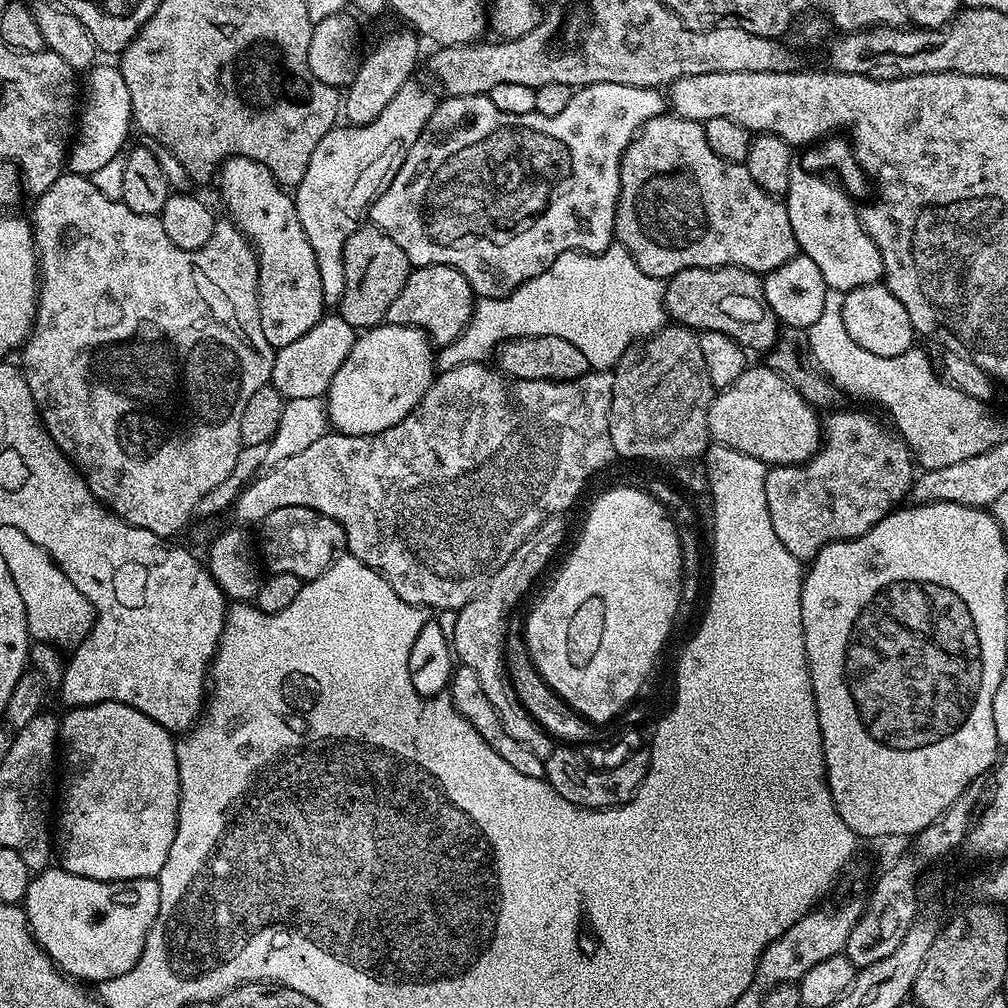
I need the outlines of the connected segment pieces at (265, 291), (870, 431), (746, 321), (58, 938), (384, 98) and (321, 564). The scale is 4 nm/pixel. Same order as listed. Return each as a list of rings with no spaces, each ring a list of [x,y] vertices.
[[[230,156],[218,169],[220,196],[228,203],[227,215],[238,222],[250,237],[259,259],[258,266],[258,318],[262,318],[262,334],[273,350],[280,349],[302,338],[308,330],[317,326],[326,315],[322,294],[322,278],[318,274],[318,262],[314,250],[310,250],[310,238],[302,230],[295,199],[272,179],[270,170],[245,156]]]
[[[852,408],[846,409],[845,412],[836,411],[832,410],[827,413],[826,419],[822,424],[820,451],[811,460],[807,460],[804,464],[777,464],[769,467],[768,473],[766,474],[766,506],[770,510],[770,526],[774,526],[774,534],[778,534],[778,542],[782,542],[782,546],[786,546],[786,550],[790,550],[790,554],[794,554],[794,558],[798,558],[801,562],[815,560],[818,553],[827,544],[833,544],[839,540],[853,540],[862,534],[866,534],[875,524],[882,522],[882,518],[890,515],[897,505],[901,503],[899,500],[903,496],[907,497],[912,491],[914,457],[908,451],[908,445],[900,439],[899,435],[887,423],[885,423],[886,425],[879,424],[868,412],[855,412]]]
[[[737,264],[725,268],[691,268],[674,274],[664,289],[664,306],[677,325],[697,333],[726,334],[726,338],[734,338],[749,353],[771,352],[782,333],[780,321],[764,297],[763,279]]]
[[[49,866],[37,871],[28,881],[22,901],[28,929],[40,949],[69,978],[80,982],[99,982],[126,974],[140,961],[148,932],[160,913],[160,881],[150,880],[91,880],[70,874],[65,868]]]
[[[403,30],[380,40],[368,52],[368,57],[359,61],[356,76],[347,85],[342,96],[342,116],[349,125],[369,124],[386,110],[390,98],[402,90],[404,84],[413,79],[412,71],[420,60],[420,44],[422,40],[415,31]]]
[[[282,506],[274,510],[274,514],[259,525],[258,531],[258,552],[263,567],[269,573],[294,574],[301,582],[318,578],[334,561],[345,555],[348,547],[346,534],[334,518],[326,518],[326,514],[306,506]]]

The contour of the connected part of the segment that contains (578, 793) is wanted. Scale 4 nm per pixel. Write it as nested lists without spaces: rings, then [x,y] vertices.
[[[572,746],[553,747],[550,758],[544,762],[543,779],[566,802],[574,802],[582,808],[617,808],[631,800],[636,788],[642,782],[646,770],[650,766],[651,751],[646,754],[625,755],[625,760],[617,768],[609,767],[607,770],[593,770],[581,767],[581,755],[572,756]]]

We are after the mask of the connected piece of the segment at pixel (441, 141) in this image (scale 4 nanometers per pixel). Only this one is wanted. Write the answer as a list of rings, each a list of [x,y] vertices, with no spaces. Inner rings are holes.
[[[614,82],[588,84],[573,91],[570,106],[562,110],[562,114],[543,116],[537,112],[530,114],[506,114],[490,102],[487,94],[483,96],[448,96],[437,103],[434,114],[426,122],[418,142],[410,146],[410,154],[406,154],[406,162],[394,174],[394,182],[377,200],[372,201],[370,220],[375,227],[384,231],[406,254],[413,266],[421,264],[441,264],[457,268],[470,282],[473,293],[477,297],[498,298],[510,294],[518,286],[522,286],[530,278],[542,274],[562,254],[567,252],[604,252],[614,242],[616,234],[616,207],[620,197],[620,159],[630,142],[640,131],[647,120],[663,116],[666,112],[666,96],[658,88],[639,88],[638,86],[622,86]]]

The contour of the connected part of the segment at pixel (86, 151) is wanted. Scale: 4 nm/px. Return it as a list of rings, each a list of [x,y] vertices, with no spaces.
[[[97,63],[87,69],[88,93],[82,96],[82,111],[78,116],[78,127],[70,144],[66,161],[67,167],[77,176],[91,178],[94,170],[106,166],[110,158],[121,155],[125,151],[128,140],[128,127],[133,127],[130,90],[126,88],[126,78],[122,78],[119,67],[115,63]]]

